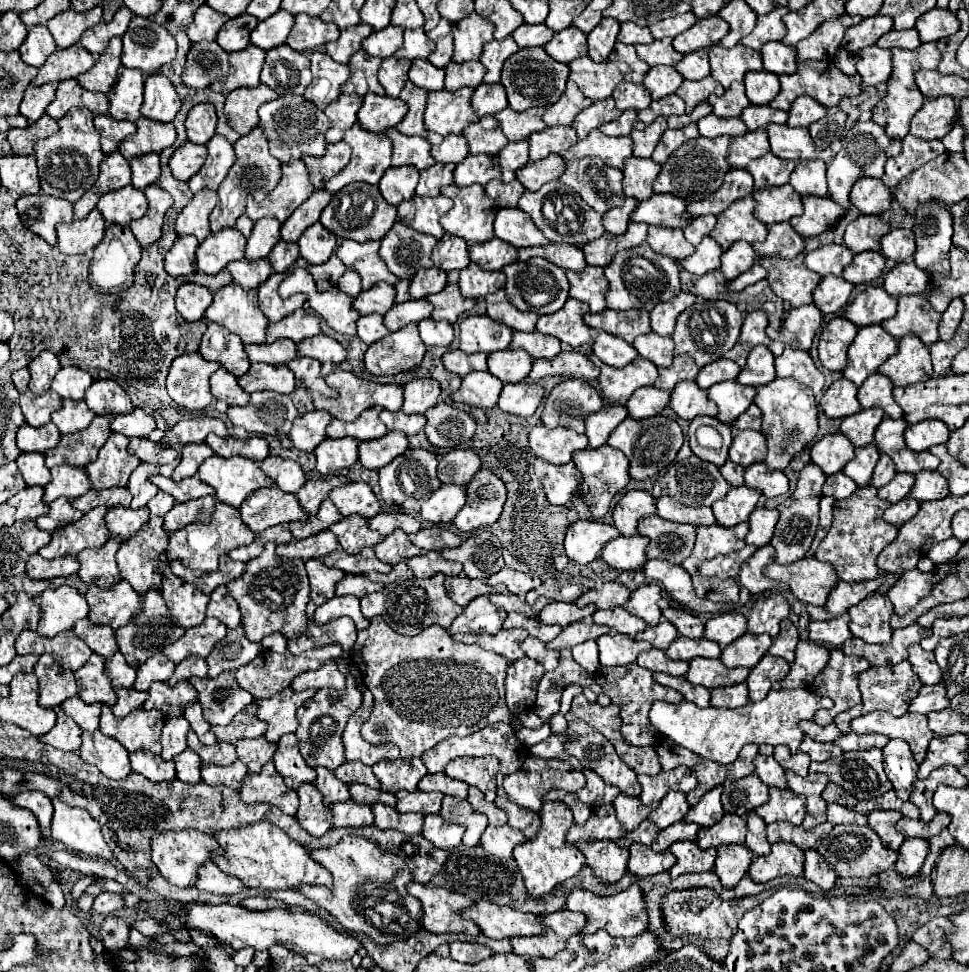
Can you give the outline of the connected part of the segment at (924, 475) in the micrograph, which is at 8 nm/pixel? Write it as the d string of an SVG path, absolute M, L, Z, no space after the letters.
M922 470L916 474L916 482L910 490L910 496L918 502L926 502L926 500L940 500L948 496L948 482L942 474L938 474L936 470Z

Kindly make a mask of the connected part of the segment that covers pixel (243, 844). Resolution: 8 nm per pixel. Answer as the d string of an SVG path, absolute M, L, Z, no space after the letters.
M264 820L256 824L242 824L230 830L220 830L214 834L214 838L224 848L224 854L222 856L214 854L212 862L226 874L240 878L244 886L280 890L280 888L296 888L298 884L330 886L332 882L330 872L326 872L318 862L314 862L304 846L288 838L288 834L272 822Z

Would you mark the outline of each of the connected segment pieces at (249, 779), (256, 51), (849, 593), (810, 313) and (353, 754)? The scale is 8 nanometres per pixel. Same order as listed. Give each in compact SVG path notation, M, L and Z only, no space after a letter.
M274 762L264 764L258 774L248 772L246 778L242 780L240 796L246 804L254 804L254 802L274 804L284 814L290 814L290 816L294 816L298 810L296 790L284 784L282 776L274 768Z
M248 44L246 50L230 54L230 70L224 78L212 82L214 92L228 94L236 88L254 88L260 84L260 70L264 66L264 50Z
M880 570L880 576L874 580L864 580L864 582L842 582L838 580L836 586L830 590L830 596L826 600L826 604L822 608L816 606L808 606L808 614L814 620L830 620L838 614L844 614L850 606L858 604L860 600L864 600L866 596L874 594L882 582L886 580L884 576L886 572Z
M814 304L788 310L780 336L774 342L770 342L768 348L772 350L774 356L780 356L786 346L798 348L798 350L810 350L822 320L824 320L822 312Z
M364 690L364 694L362 694L362 706L352 714L352 718L348 720L346 730L342 734L342 742L344 742L344 748L346 748L346 760L348 762L358 760L358 762L362 762L366 766L374 766L380 760L396 760L396 758L400 758L398 746L394 746L392 742L374 746L374 744L366 742L362 738L360 728L368 720L368 716L372 712L372 706L374 706L372 694L368 690Z

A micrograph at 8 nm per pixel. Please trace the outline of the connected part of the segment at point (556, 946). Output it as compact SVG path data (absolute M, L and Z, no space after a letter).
M558 910L552 914L546 914L540 918L544 926L544 934L538 936L516 936L512 938L512 950L514 954L526 954L526 956L554 956L562 946L566 946L566 940L574 934L582 932L582 926L586 924L586 918L578 912Z

